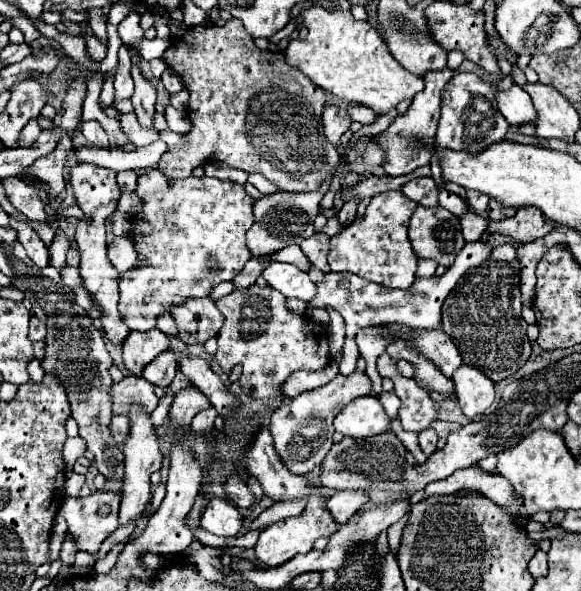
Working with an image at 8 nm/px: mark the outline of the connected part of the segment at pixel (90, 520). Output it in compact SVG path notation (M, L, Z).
M93 491L89 497L67 497L61 505L61 515L67 521L67 531L77 539L77 549L97 553L101 543L119 527L119 501L115 491Z

